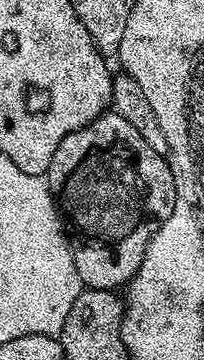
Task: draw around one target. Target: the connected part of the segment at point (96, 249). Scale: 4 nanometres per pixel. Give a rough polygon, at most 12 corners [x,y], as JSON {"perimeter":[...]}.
{"perimeter":[[118,112],[44,179],[86,288],[118,290],[166,221],[169,159]]}

